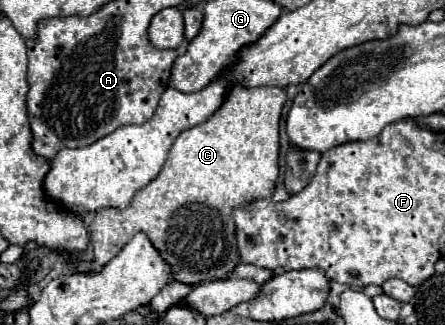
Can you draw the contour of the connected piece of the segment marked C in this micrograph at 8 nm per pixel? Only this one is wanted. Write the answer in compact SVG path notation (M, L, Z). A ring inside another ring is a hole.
M232 87L224 105L206 123L200 123L178 135L160 175L134 195L130 207L108 207L96 213L90 225L96 265L106 265L138 231L142 231L148 235L160 257L170 265L170 273L176 281L186 285L198 285L228 279L228 275L240 263L240 253L236 245L236 223L232 219L232 211L236 207L250 205L256 199L268 199L274 193L274 185L278 179L280 147L278 123L284 101L286 93L278 87Z

